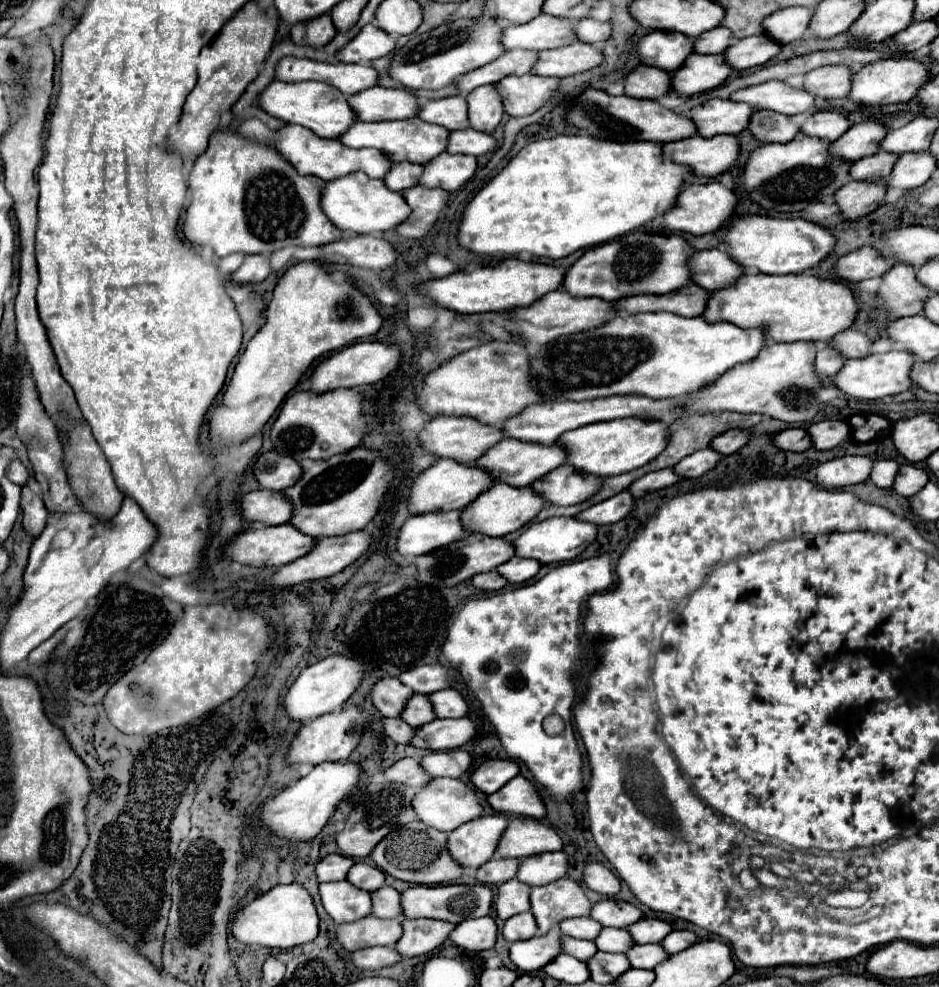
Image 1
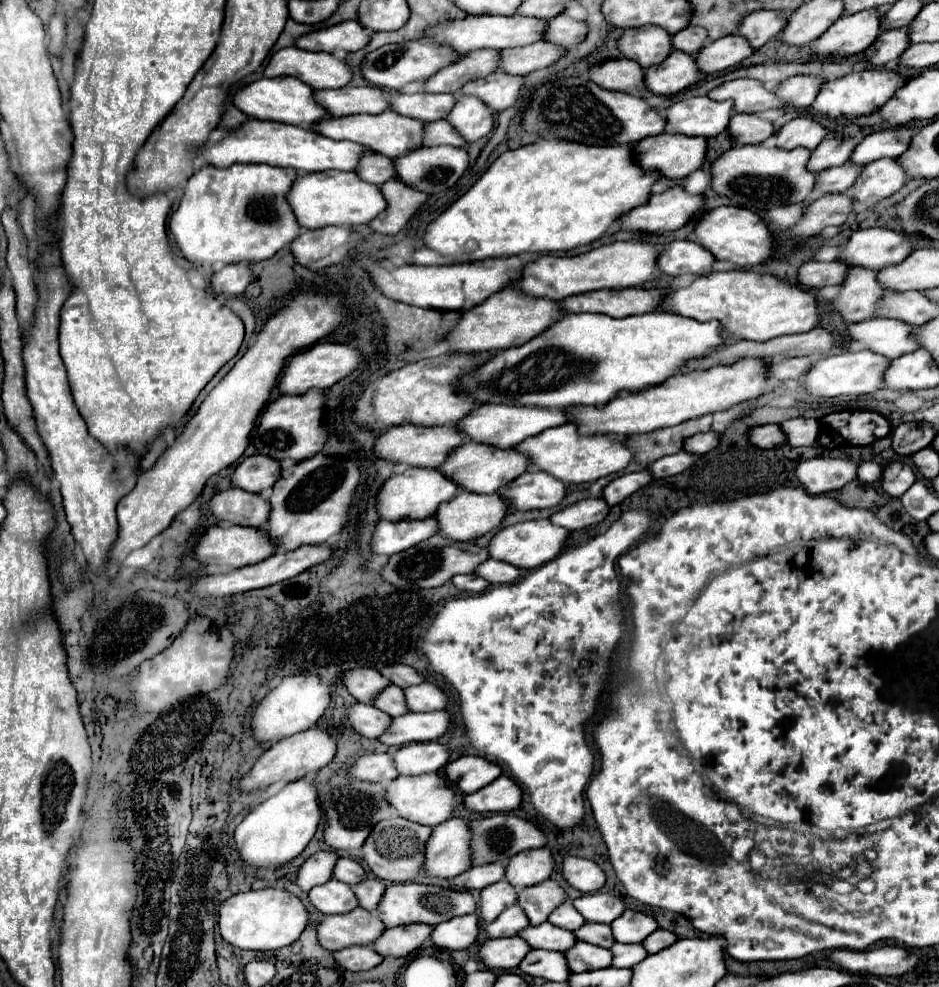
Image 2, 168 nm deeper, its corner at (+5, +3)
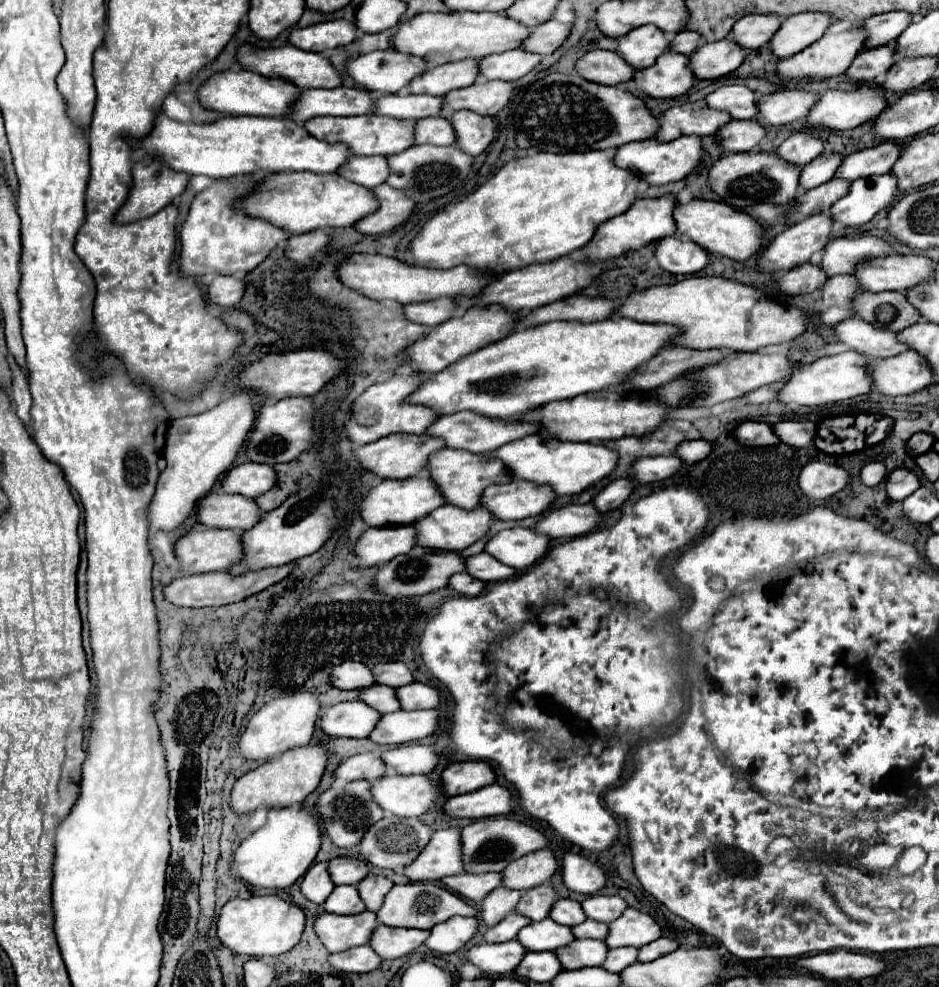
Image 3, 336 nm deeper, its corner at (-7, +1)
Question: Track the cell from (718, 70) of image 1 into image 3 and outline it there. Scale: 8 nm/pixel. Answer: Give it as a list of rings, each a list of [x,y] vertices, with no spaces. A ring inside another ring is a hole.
[[[678,52],[662,54],[654,66],[646,70],[638,70],[634,82],[646,96],[652,98],[678,98],[686,94],[692,84],[694,76],[688,68],[688,56]]]

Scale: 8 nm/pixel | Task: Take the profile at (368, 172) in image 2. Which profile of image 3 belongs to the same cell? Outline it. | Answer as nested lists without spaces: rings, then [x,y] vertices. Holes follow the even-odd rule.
[[[352,156],[348,164],[338,170],[350,182],[356,182],[364,188],[376,188],[388,178],[388,160],[386,156]]]

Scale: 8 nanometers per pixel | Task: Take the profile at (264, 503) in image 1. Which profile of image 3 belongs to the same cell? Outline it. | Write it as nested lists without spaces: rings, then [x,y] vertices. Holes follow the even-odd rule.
[[[208,494],[198,506],[198,522],[210,528],[248,530],[260,522],[262,516],[260,506],[240,494]]]

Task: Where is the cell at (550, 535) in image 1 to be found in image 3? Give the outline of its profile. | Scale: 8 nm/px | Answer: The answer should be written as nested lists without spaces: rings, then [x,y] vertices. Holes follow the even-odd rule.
[[[516,526],[498,532],[486,544],[486,552],[514,570],[526,570],[548,554],[548,542],[548,536],[538,536],[532,528]]]

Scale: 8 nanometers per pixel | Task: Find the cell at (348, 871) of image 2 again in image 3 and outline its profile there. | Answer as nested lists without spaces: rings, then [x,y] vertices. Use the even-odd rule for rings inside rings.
[[[350,856],[330,860],[328,872],[330,872],[334,884],[358,884],[360,880],[364,880],[364,876],[370,874],[368,864],[364,860],[350,858]]]

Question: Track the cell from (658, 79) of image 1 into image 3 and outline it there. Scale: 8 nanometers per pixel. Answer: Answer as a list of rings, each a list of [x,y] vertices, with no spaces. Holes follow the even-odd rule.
[[[592,50],[586,52],[578,62],[576,70],[582,78],[590,82],[600,82],[604,86],[618,86],[630,82],[636,74],[628,62],[610,50]]]

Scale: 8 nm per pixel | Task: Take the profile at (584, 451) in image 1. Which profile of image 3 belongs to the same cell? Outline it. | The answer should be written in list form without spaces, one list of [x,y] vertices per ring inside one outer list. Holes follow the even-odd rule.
[[[540,434],[514,440],[490,456],[500,458],[514,478],[530,480],[536,484],[550,484],[558,496],[580,494],[588,486],[600,482],[616,468],[616,452],[608,450],[604,444],[592,442],[564,442],[558,438],[542,438]]]

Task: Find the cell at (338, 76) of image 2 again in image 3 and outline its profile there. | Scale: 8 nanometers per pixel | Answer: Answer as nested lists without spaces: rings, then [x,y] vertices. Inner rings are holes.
[[[286,44],[282,48],[252,48],[252,46],[242,46],[238,48],[238,62],[246,70],[256,70],[258,74],[266,78],[284,78],[300,88],[340,88],[342,86],[342,76],[334,68],[334,64],[324,56],[316,52],[304,52],[292,44]]]

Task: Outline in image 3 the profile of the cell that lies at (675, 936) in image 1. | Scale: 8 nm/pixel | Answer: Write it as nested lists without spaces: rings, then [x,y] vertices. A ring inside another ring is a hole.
[[[658,938],[654,940],[652,944],[646,944],[640,948],[640,954],[638,954],[638,962],[652,962],[664,954],[670,954],[678,948],[678,942],[676,940],[670,940],[670,938]]]

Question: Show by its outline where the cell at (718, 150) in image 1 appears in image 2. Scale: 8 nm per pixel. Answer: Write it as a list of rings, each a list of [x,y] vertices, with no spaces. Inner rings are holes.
[[[662,132],[634,144],[634,156],[644,170],[656,170],[672,180],[686,178],[702,166],[706,158],[706,138]]]

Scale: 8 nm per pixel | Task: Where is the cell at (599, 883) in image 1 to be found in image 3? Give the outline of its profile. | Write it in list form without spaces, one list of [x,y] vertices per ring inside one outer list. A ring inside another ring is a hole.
[[[564,854],[562,858],[562,880],[564,884],[580,894],[598,894],[606,886],[606,874],[602,866],[584,858],[582,854]]]

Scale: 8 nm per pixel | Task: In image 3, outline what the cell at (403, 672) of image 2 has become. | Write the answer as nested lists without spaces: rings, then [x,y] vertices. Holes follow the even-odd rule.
[[[384,662],[384,664],[376,664],[372,668],[376,682],[378,684],[386,684],[386,686],[404,686],[410,682],[416,682],[412,672],[408,670],[408,666],[404,662]]]

